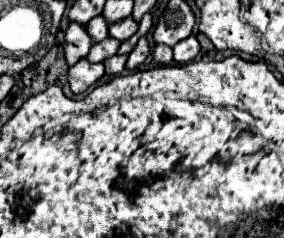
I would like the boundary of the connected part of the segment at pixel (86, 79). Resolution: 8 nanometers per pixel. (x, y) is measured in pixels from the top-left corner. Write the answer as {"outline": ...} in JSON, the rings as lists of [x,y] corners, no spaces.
{"outline":[[[83,58],[79,60],[79,64],[69,68],[69,74],[67,74],[69,88],[73,94],[83,94],[91,86],[95,86],[103,74],[105,74],[103,64],[87,64],[87,60]]]}

